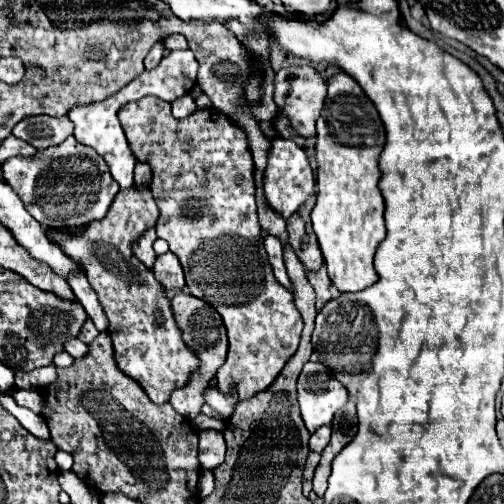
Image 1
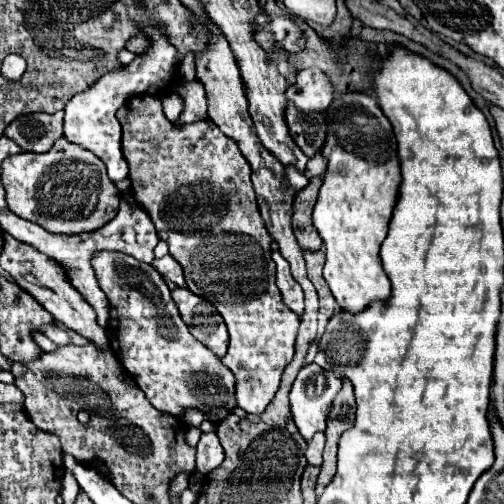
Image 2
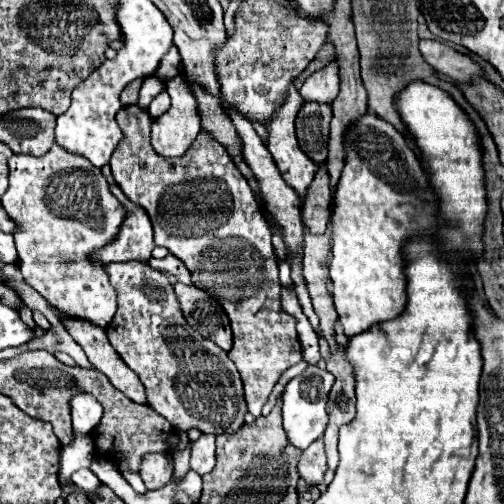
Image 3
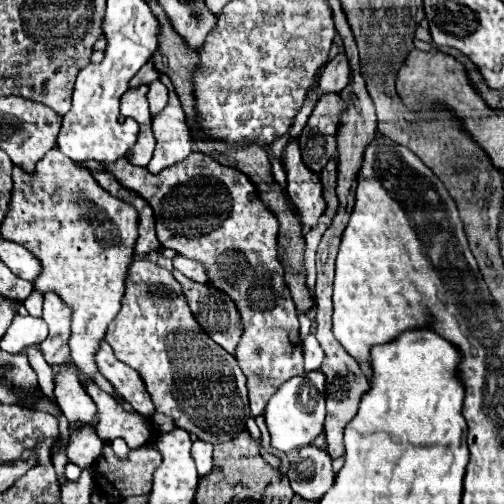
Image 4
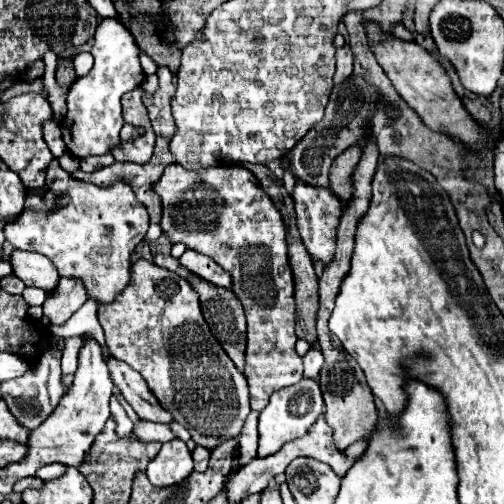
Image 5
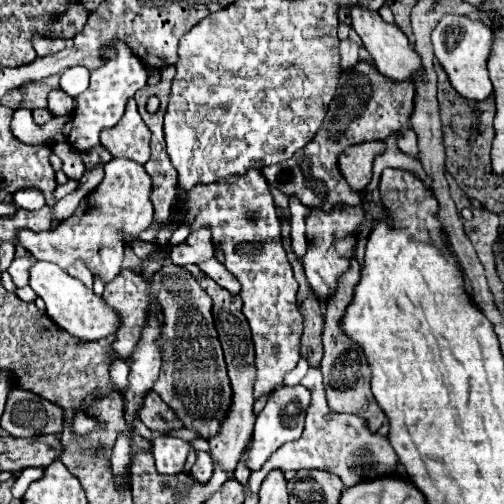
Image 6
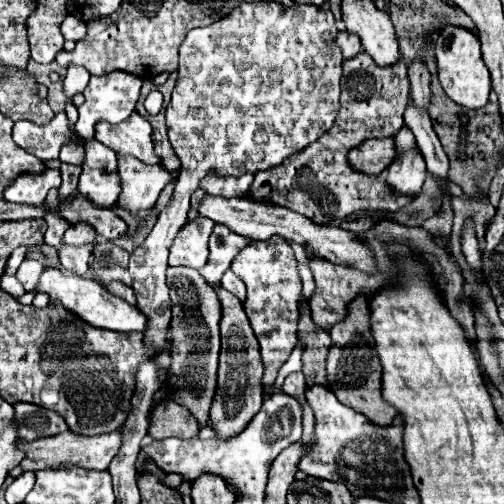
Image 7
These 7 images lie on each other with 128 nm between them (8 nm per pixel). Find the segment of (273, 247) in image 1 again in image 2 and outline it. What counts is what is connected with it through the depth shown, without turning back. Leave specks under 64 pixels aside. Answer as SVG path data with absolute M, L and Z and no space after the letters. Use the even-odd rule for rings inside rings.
M278 250L272 252L272 260L276 264L276 284L282 292L284 304L288 304L288 308L292 308L296 314L302 314L304 310L304 296L302 296L302 288L300 284L292 278L288 262L282 258L282 254Z

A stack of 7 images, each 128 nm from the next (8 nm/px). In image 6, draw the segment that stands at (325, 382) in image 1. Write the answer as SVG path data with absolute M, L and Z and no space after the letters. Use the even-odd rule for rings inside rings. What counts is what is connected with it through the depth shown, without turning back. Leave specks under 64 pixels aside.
M302 384L278 388L276 392L272 392L272 396L268 396L264 410L258 414L256 424L254 424L254 434L252 434L254 444L252 444L248 460L246 460L246 466L250 470L260 470L262 464L270 458L270 454L276 448L280 448L288 440L300 438L300 434L304 430L304 416L306 416L308 406L310 406L310 390L304 388Z

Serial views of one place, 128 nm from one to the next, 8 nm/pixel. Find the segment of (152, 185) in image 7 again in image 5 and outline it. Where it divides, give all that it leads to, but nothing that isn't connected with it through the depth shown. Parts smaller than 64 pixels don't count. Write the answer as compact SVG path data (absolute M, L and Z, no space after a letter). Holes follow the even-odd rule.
M58 158L46 168L44 198L52 200L52 206L32 208L24 204L16 220L4 226L6 240L14 248L44 254L56 266L60 278L80 280L88 298L96 300L98 306L112 304L130 282L130 256L148 230L146 208L132 196L128 184L118 180L110 188L98 188L76 180L58 164ZM64 198L68 198L68 204L60 206Z

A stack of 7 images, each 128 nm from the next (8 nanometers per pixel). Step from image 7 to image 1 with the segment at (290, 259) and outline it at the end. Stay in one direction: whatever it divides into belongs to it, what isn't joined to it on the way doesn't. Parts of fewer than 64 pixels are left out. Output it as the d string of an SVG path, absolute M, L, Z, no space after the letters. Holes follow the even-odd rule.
M146 96L142 100L136 100L136 102L130 102L126 104L124 108L120 108L118 112L118 118L122 122L122 128L126 132L126 138L130 142L130 148L134 152L134 156L138 160L146 160L154 172L154 180L152 180L152 194L154 194L154 200L160 208L160 218L156 222L156 234L158 238L166 240L168 246L170 246L170 252L174 252L184 268L184 276L186 276L186 286L190 290L192 296L212 304L216 308L216 312L222 316L224 320L224 326L228 330L228 340L230 340L230 350L228 350L228 358L226 362L220 366L218 374L216 374L216 380L218 380L218 388L230 388L230 384L236 384L238 388L238 396L240 400L246 400L248 396L268 388L274 378L280 374L280 370L284 368L284 364L288 362L288 358L296 352L298 348L298 340L300 340L300 332L302 332L302 320L300 320L300 312L296 310L294 302L292 302L292 294L278 282L274 280L272 276L272 268L268 264L268 256L264 252L264 246L260 242L260 224L258 224L258 216L256 216L256 184L254 184L254 158L252 158L252 150L250 150L250 142L248 142L248 134L246 130L236 124L230 116L224 116L224 112L216 112L216 108L202 108L202 110L196 110L194 114L186 116L186 118L174 118L172 116L172 108L168 102L156 98L156 96Z

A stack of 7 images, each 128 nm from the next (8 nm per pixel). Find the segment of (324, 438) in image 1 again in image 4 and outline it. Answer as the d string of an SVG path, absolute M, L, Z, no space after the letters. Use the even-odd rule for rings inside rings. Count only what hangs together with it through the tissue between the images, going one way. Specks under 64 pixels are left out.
M300 448L298 456L290 464L288 480L296 494L306 500L318 500L334 484L332 458L324 448Z

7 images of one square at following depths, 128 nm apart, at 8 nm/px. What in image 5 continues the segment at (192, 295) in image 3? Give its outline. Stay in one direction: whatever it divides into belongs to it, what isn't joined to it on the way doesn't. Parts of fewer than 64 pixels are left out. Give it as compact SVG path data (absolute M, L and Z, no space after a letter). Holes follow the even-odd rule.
M154 256L154 264L162 266L162 268L168 268L172 272L176 272L178 276L186 278L190 282L190 286L198 292L200 296L200 308L202 308L202 314L204 314L204 320L208 320L208 326L210 326L210 332L214 334L214 338L218 338L220 346L226 350L226 354L232 358L232 362L236 366L240 366L240 370L244 368L244 348L246 348L246 318L244 318L244 308L240 304L240 300L234 296L232 290L228 288L220 288L220 286L214 286L214 284L208 284L206 280L200 280L200 276L188 272L184 266L178 264L176 258L172 256Z

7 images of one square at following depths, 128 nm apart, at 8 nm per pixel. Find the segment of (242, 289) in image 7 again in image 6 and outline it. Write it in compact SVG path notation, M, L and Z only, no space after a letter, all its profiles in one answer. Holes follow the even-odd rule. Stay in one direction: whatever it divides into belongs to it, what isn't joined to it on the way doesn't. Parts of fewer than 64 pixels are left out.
M210 258L210 260L200 262L198 268L200 268L206 276L210 276L216 284L220 284L222 288L226 288L228 292L232 292L232 294L238 294L238 292L240 292L240 282L238 282L216 258Z

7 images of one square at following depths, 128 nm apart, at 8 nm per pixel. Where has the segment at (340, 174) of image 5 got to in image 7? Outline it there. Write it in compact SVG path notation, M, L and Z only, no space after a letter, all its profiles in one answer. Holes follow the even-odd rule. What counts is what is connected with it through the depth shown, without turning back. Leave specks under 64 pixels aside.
M392 138L364 140L360 146L350 150L348 162L354 170L358 170L362 174L378 176L382 170L388 168L388 164L394 160L394 156L396 156L396 150L394 150Z

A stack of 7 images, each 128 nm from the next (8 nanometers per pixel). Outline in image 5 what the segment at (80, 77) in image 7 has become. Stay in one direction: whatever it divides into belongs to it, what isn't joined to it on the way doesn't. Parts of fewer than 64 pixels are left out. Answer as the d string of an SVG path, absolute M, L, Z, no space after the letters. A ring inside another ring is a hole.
M82 52L82 54L78 54L78 56L74 58L74 68L76 68L76 78L84 76L84 72L92 68L92 64L94 64L94 58L90 56L90 52Z

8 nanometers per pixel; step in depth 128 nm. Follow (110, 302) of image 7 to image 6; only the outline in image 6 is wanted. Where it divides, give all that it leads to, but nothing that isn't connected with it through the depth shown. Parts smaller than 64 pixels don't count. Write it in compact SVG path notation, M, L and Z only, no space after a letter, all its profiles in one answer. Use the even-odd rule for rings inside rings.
M42 260L32 264L28 274L30 274L30 288L46 302L46 314L50 316L50 320L56 322L60 328L64 328L70 336L82 342L92 342L106 338L114 332L114 326L118 324L116 312L112 312L104 304L104 300L96 296L90 288L84 288L80 280L68 276L62 268L56 268L56 264Z

